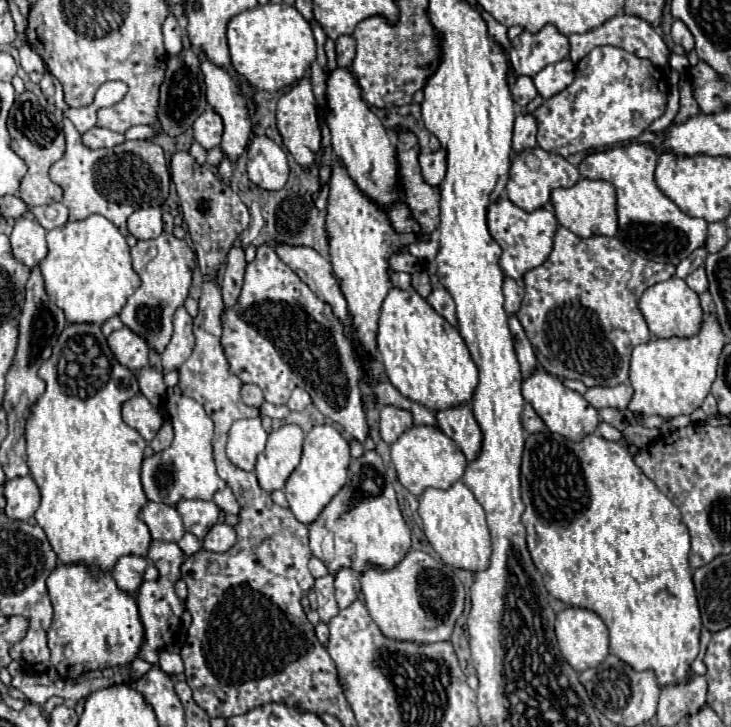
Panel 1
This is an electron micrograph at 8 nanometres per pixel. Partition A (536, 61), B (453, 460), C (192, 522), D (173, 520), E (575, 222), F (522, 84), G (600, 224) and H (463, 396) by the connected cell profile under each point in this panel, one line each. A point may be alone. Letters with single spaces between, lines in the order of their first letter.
A
B
C
D
E G
F
H

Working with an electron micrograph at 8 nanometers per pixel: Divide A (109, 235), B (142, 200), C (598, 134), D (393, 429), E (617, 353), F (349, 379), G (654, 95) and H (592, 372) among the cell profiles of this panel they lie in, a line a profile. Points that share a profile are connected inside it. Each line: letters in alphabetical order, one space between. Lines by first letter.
A
B
C G
D
E H
F

